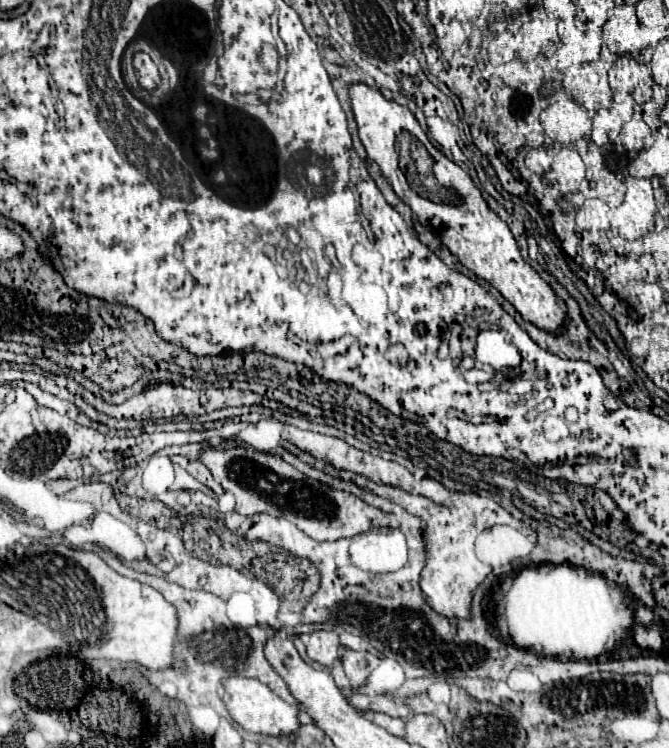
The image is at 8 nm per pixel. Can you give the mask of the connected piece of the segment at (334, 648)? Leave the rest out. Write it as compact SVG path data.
M333 630L313 632L307 642L307 654L311 660L323 666L333 666L333 662L339 658L339 636Z

